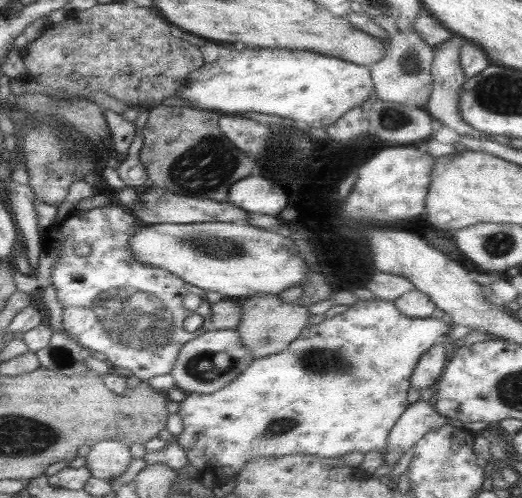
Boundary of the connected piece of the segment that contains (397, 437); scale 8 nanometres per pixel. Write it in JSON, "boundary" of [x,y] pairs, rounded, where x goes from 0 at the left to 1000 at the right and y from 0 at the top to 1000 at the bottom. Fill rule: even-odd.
{"boundary":[[[799,803],[778,817],[778,823],[766,831],[759,841],[759,847],[751,853],[751,859],[743,865],[738,904],[762,904],[778,906],[789,898],[791,892],[808,880],[816,867],[830,859],[854,851],[856,839],[843,835],[826,813],[826,803],[808,805]]]}

